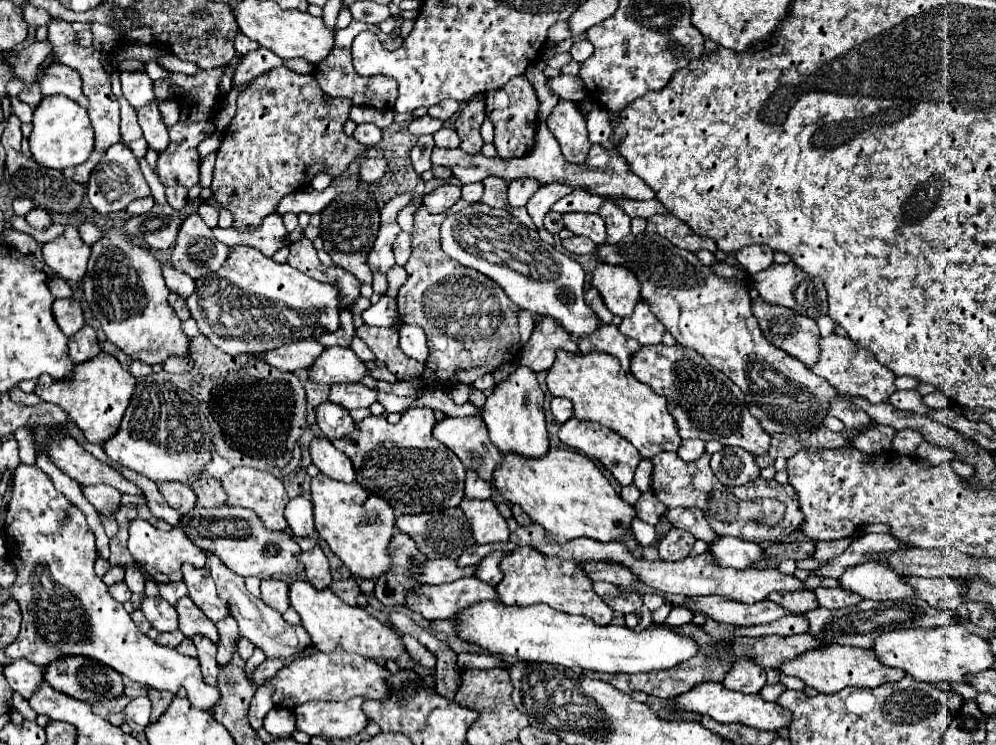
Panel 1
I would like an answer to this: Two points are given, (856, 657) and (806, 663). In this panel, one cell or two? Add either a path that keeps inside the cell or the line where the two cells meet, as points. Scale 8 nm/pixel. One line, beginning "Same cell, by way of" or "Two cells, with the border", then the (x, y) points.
Same cell, by way of (836, 659)

